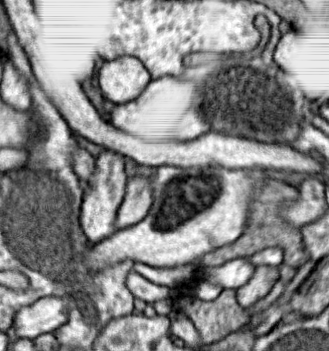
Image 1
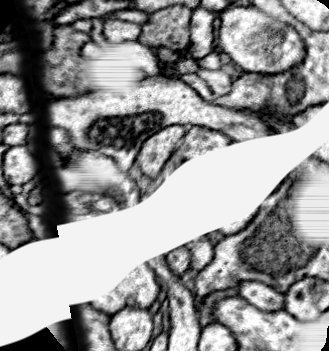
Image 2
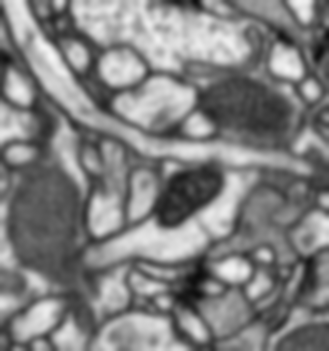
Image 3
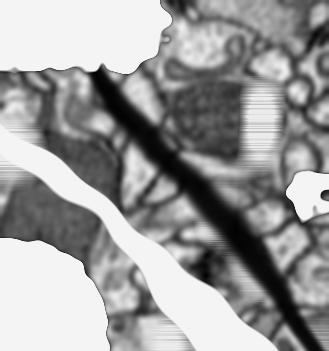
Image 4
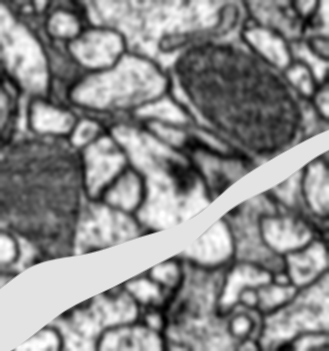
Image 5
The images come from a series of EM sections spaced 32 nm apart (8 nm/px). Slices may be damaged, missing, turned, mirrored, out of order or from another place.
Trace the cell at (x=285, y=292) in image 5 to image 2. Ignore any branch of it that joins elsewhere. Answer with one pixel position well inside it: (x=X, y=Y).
(x=118, y=30)

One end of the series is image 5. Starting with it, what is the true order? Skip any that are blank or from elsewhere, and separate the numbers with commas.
5, 4, 1, 3, 2

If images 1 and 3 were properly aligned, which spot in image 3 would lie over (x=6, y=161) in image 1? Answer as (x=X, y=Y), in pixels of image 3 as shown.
(x=13, y=156)

